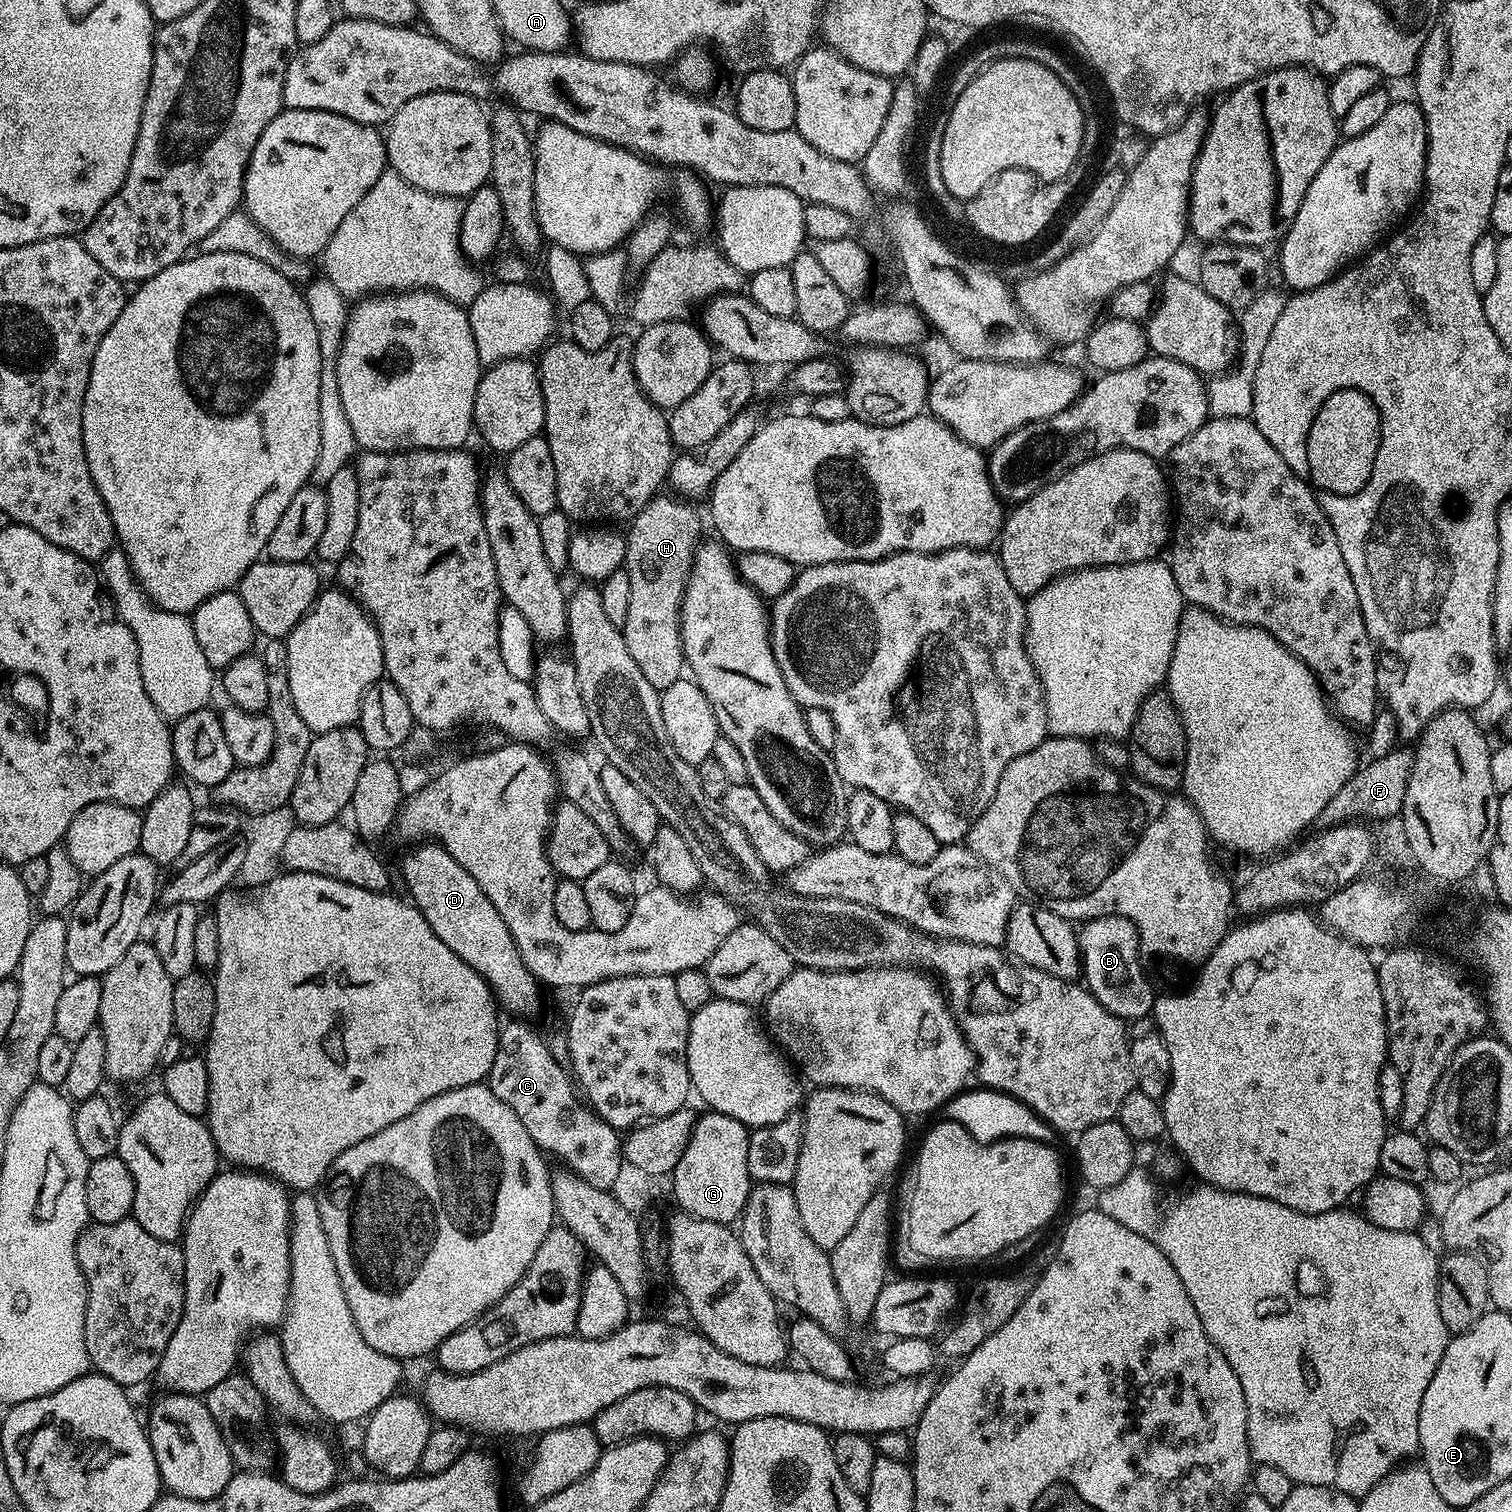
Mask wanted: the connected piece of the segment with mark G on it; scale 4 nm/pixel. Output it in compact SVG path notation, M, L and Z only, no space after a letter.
M705 1111L705 1116L701 1115L699 1119L696 1121L696 1126L692 1131L692 1137L690 1138L690 1142L686 1146L686 1150L682 1154L682 1158L678 1162L678 1166L674 1171L670 1173L670 1181L672 1180L672 1192L676 1195L676 1200L681 1204L683 1211L690 1216L697 1216L699 1220L709 1220L710 1222L718 1222L719 1224L727 1224L729 1226L735 1225L737 1221L739 1221L740 1217L744 1214L744 1207L746 1206L746 1202L748 1201L748 1195L750 1194L750 1190L752 1189L752 1185L754 1183L752 1179L752 1175L750 1174L750 1170L746 1166L746 1150L748 1149L748 1133L749 1129L745 1127L740 1121L736 1121L732 1117L728 1117L724 1113L718 1113L715 1111Z

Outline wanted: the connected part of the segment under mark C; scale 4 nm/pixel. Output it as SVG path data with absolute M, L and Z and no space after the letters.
M512 1018L509 1024L501 1023L500 1049L494 1054L494 1062L486 1077L488 1089L498 1098L502 1098L502 1102L506 1102L506 1106L510 1106L514 1114L518 1114L518 1122L526 1126L526 1134L530 1134L530 1138L541 1152L549 1157L557 1156L567 1171L578 1174L583 1180L590 1182L590 1186L611 1190L617 1181L619 1168L625 1164L621 1133L611 1128L581 1099L574 1087L573 1077L566 1071L565 1065L559 1064L554 1054L550 1054L547 1039L543 1035L540 1037L528 1024L531 1023L524 1018Z

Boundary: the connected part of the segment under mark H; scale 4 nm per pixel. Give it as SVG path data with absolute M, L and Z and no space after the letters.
M657 494L627 525L623 567L630 574L630 607L622 629L626 646L646 682L657 690L674 686L685 675L684 647L680 633L680 607L692 561L701 543L700 516L689 501Z

